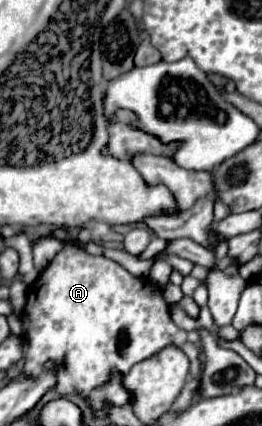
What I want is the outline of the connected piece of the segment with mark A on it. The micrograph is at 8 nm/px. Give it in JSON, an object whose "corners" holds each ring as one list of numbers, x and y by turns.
{"corners":[[66,242,64,250,54,256,28,290,28,302,22,312,22,336,26,338,24,372,26,376,36,376,44,362,64,360,64,364,56,370,56,392,86,396,90,390,108,382,114,370,126,374,136,362,142,362,144,358,160,352,164,346,174,344,176,332,178,326,170,318,170,308,150,280,134,278,114,260,90,256,88,252]]}

